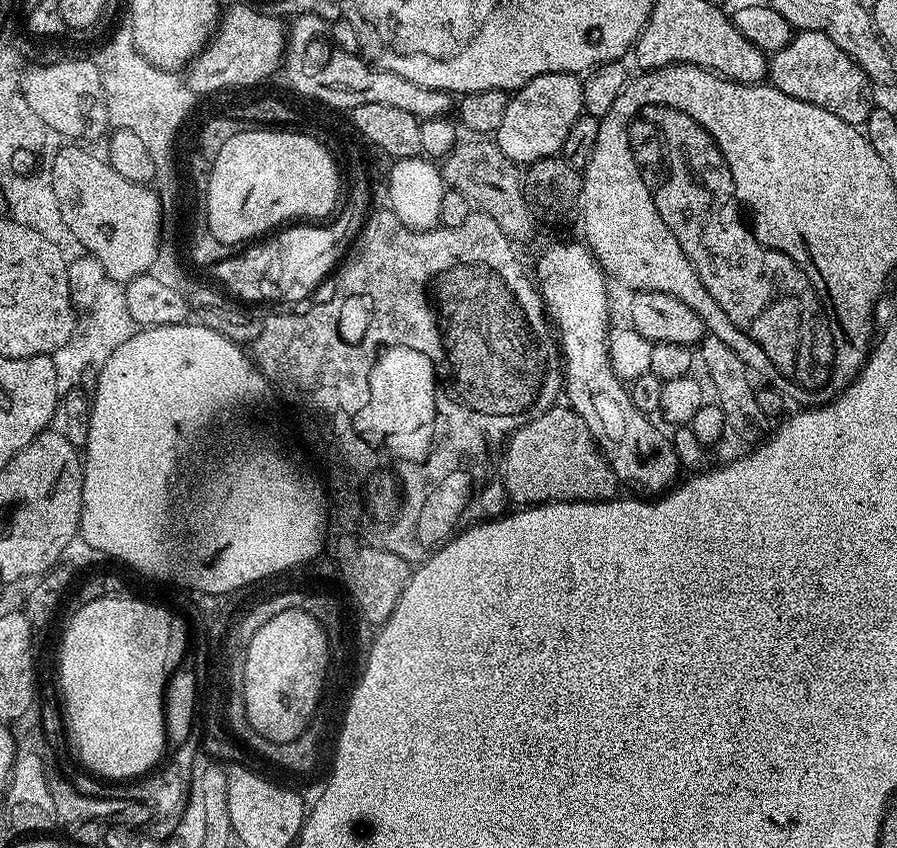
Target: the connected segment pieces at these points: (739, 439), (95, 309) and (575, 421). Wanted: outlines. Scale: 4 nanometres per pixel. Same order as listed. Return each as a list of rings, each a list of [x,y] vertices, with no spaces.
[[[711,334],[705,335],[700,343],[700,350],[702,350],[702,360],[708,374],[718,392],[717,403],[724,414],[723,434],[714,446],[714,451],[720,456],[719,459],[733,459],[743,455],[749,444],[761,441],[766,418],[750,384],[748,378],[750,372],[747,365],[721,339]]]
[[[105,280],[104,285],[98,294],[95,295],[92,308],[86,312],[88,325],[83,325],[82,330],[77,331],[75,336],[66,342],[58,350],[52,352],[51,358],[54,362],[54,370],[58,374],[58,394],[64,397],[68,392],[76,389],[83,389],[95,385],[96,375],[102,370],[106,358],[126,342],[138,331],[138,326],[130,318],[130,310],[126,306],[126,294],[124,293],[124,284],[114,281]]]
[[[571,406],[547,408],[534,421],[509,436],[502,453],[504,488],[520,506],[535,506],[554,500],[617,499],[618,481],[600,445],[590,434],[590,426]]]

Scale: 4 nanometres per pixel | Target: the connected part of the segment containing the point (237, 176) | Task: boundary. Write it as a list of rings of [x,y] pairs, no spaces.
[[[256,126],[242,134],[234,134],[234,138],[230,138],[230,142],[226,142],[222,150],[218,150],[209,174],[207,198],[209,230],[218,242],[231,246],[238,246],[240,243],[243,245],[289,222],[303,221],[303,216],[328,216],[335,210],[336,199],[340,196],[340,176],[342,177],[337,157],[336,160],[332,157],[334,155],[327,143],[321,143],[307,131],[280,131],[284,130]]]

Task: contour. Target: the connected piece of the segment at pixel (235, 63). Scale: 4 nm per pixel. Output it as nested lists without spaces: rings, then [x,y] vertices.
[[[232,2],[232,11],[223,11],[219,17],[220,36],[192,71],[192,85],[201,91],[228,85],[232,80],[259,78],[271,71],[272,64],[283,60],[286,51],[286,24],[279,15],[259,12],[242,2]]]

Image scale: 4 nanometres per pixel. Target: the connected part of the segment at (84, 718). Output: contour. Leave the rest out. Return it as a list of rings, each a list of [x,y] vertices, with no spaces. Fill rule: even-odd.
[[[106,600],[106,608],[92,608],[88,616],[72,620],[64,640],[62,715],[71,747],[83,760],[88,760],[91,768],[101,768],[106,775],[120,776],[128,782],[132,776],[140,778],[151,773],[161,763],[160,755],[166,749],[164,667],[170,664],[172,632],[170,618],[156,608],[132,608],[130,602]]]

